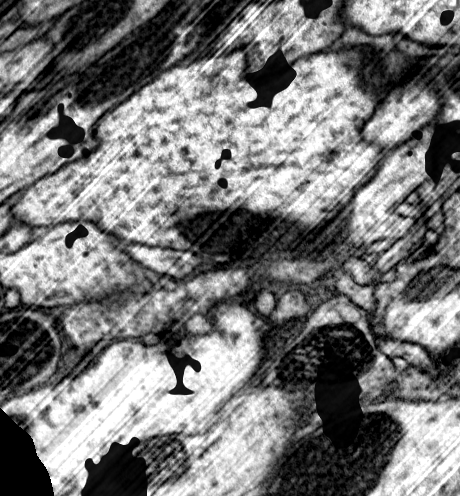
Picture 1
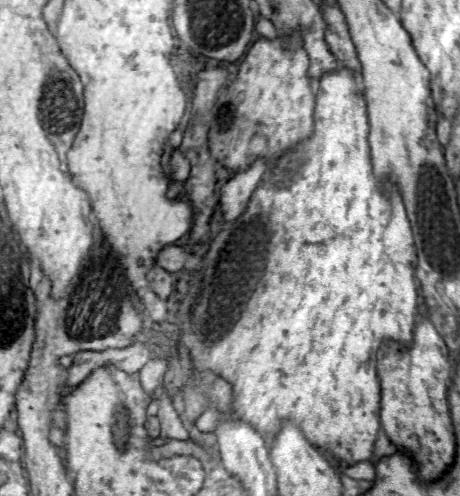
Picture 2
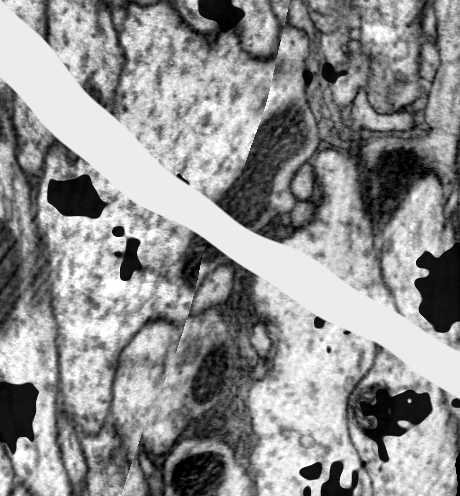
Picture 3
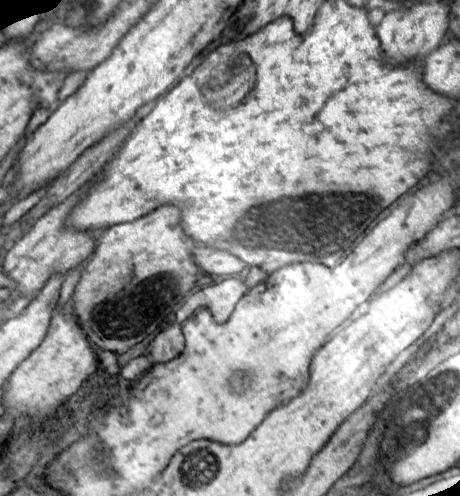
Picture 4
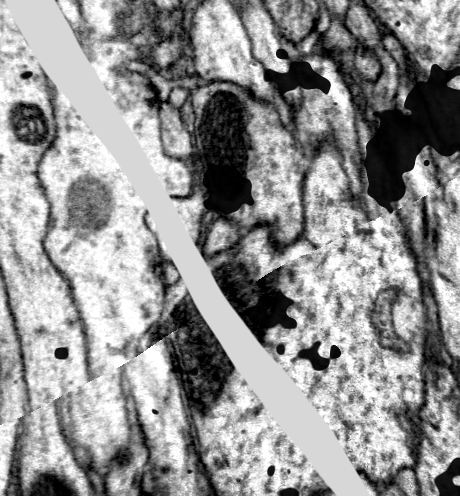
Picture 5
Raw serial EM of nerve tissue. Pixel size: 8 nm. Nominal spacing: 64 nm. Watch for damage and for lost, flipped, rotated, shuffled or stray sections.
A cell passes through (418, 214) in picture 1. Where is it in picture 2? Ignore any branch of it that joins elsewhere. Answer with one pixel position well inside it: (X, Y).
(207, 423)

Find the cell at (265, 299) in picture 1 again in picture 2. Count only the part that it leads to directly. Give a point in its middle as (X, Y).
(173, 258)

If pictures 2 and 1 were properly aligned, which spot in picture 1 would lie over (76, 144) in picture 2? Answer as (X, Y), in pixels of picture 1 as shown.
(190, 429)

